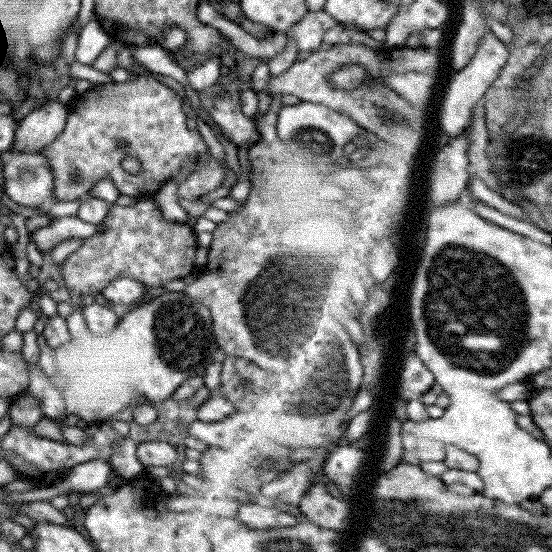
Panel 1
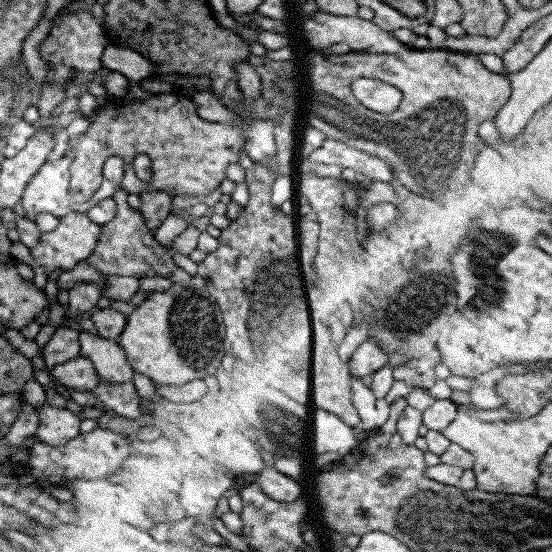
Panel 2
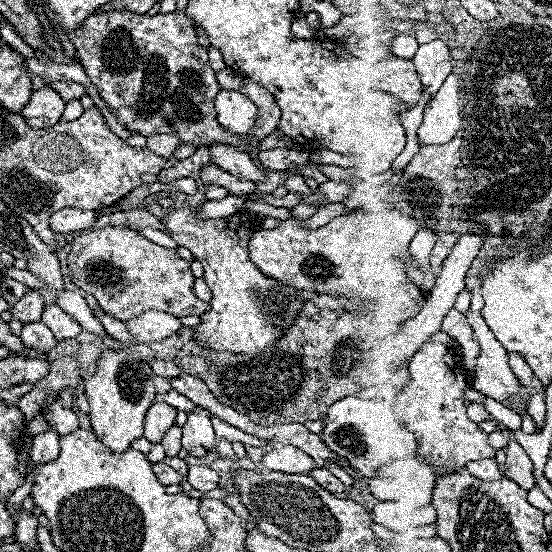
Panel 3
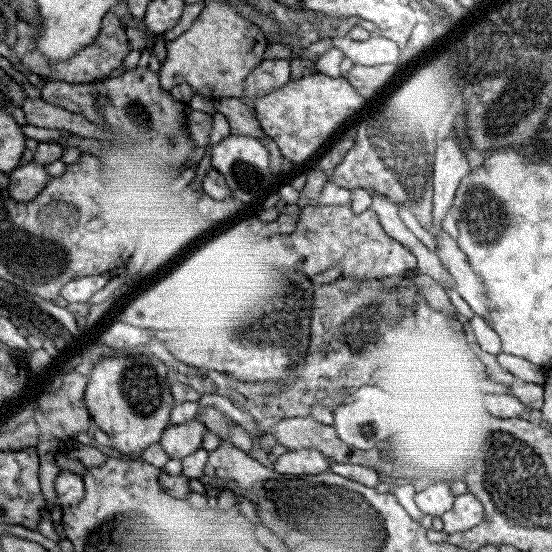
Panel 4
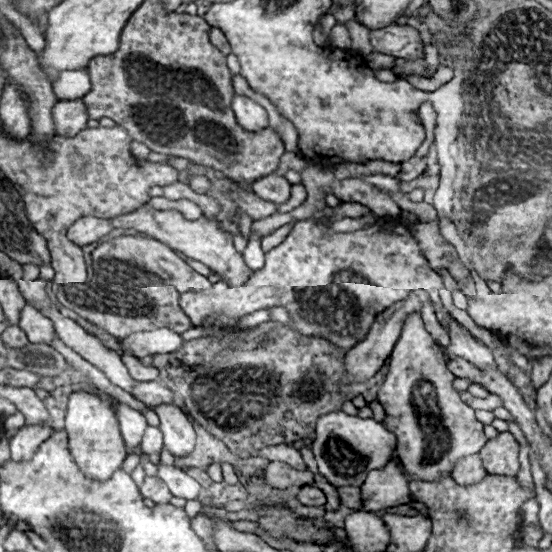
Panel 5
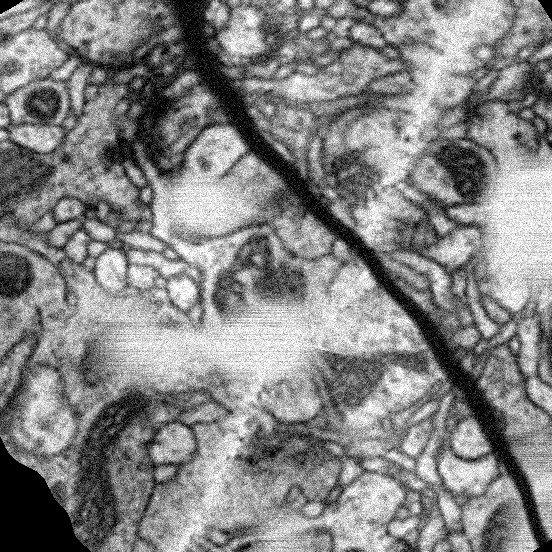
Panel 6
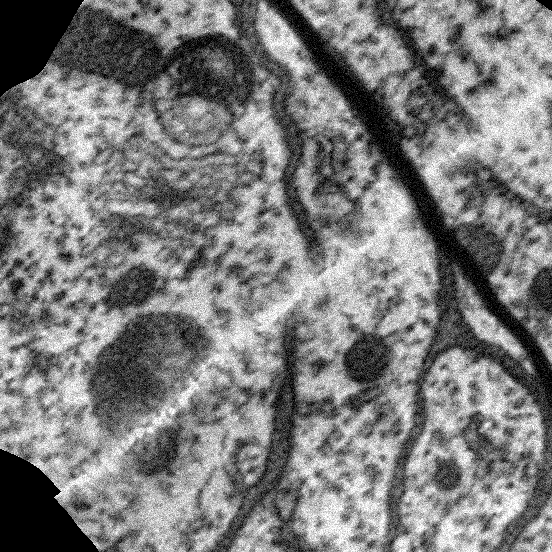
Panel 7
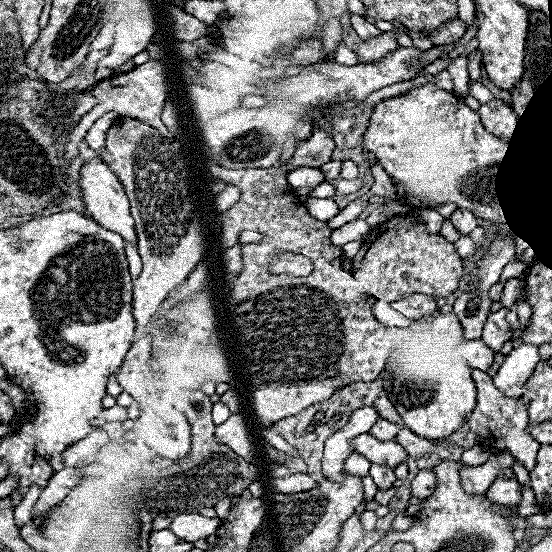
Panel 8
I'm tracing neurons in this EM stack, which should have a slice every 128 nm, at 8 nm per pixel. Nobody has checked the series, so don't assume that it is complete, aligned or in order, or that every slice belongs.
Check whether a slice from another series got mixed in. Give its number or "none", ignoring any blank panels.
7

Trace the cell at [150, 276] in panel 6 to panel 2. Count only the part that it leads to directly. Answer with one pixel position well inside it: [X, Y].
[417, 400]

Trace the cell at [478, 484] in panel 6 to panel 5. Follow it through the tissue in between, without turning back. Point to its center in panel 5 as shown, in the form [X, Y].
[342, 115]

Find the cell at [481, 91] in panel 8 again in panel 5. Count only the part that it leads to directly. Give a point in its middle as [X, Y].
[166, 86]

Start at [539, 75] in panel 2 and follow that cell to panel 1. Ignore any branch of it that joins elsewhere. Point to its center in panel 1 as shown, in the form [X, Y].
[448, 172]

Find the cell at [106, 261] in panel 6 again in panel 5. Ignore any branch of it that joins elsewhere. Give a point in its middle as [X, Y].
[382, 489]

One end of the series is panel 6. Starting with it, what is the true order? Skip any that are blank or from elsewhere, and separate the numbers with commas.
6, 2, 1, 8, 4, 3, 5

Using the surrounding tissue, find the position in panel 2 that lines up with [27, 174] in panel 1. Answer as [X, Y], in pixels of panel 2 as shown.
[35, 179]

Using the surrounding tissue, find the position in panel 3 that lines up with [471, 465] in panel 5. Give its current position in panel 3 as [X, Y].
[491, 479]

